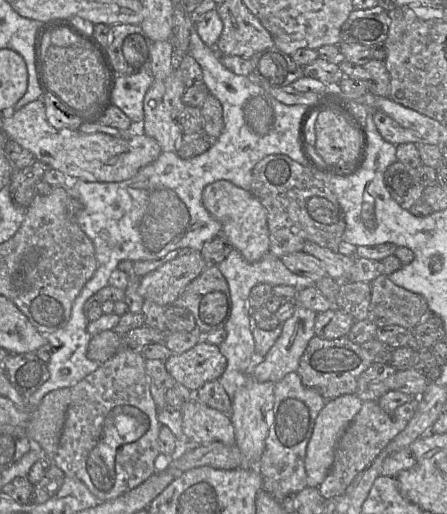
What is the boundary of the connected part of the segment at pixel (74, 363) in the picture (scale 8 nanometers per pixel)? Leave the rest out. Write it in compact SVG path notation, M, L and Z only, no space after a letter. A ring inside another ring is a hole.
M191 20L188 54L200 65L203 83L209 93L222 105L223 131L203 154L182 159L175 152L162 152L134 177L122 182L68 182L66 188L69 195L83 204L83 210L76 216L76 223L94 244L97 269L73 302L67 324L54 332L41 333L53 347L47 363L50 377L27 398L31 409L37 408L50 391L72 388L102 364L88 359L86 355L92 335L87 331L89 320L83 306L92 295L109 285L109 277L121 261L158 260L180 248L201 251L205 242L221 235L221 223L209 214L202 203L206 186L227 180L251 191L253 168L263 158L273 154L284 154L303 167L308 167L298 144L300 123L309 110L308 106L285 105L254 83L252 77L236 75L228 70L216 49L201 40ZM63 368L69 369L68 375L61 374Z

